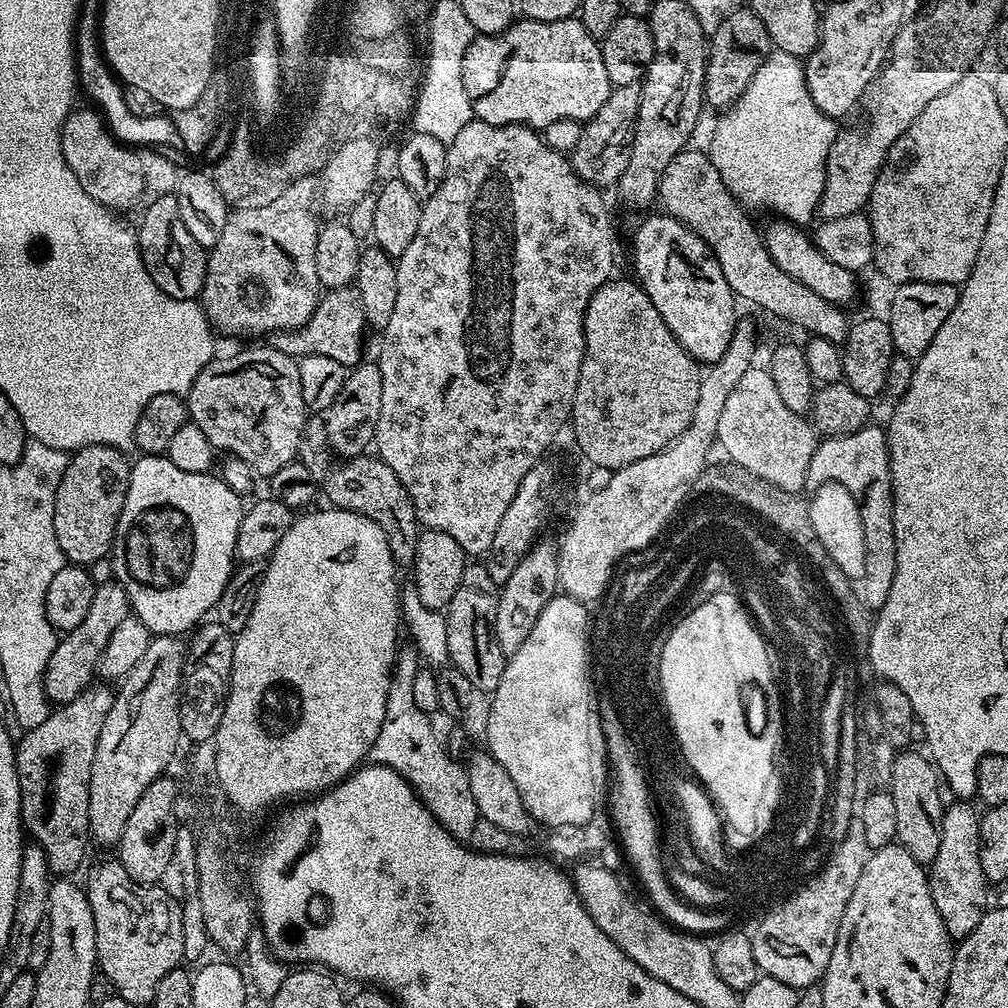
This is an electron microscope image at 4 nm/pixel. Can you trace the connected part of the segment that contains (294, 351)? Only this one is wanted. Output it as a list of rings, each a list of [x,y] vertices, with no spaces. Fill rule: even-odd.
[[[332,290],[317,303],[314,314],[306,326],[294,332],[277,332],[271,337],[271,347],[277,348],[282,354],[299,358],[301,356],[325,356],[334,358],[334,362],[343,364],[351,370],[361,363],[364,355],[364,330],[366,323],[363,306],[359,299],[347,296],[344,290]]]

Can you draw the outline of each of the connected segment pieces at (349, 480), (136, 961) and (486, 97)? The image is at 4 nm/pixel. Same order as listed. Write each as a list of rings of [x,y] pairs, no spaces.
[[[376,454],[344,458],[339,463],[337,468],[330,469],[324,476],[322,492],[328,495],[327,503],[334,508],[362,514],[370,518],[370,522],[378,522],[378,526],[382,526],[382,534],[386,534],[397,569],[411,569],[422,528],[416,519],[414,502],[406,486],[398,482],[398,474],[394,474],[394,470],[390,470],[390,466],[386,466],[386,462]]]
[[[119,859],[104,860],[88,876],[86,883],[90,910],[94,914],[96,931],[96,962],[99,971],[112,983],[111,991],[120,996],[129,1006],[151,1005],[154,990],[162,977],[170,970],[185,963],[183,956],[181,901],[171,896],[164,886],[137,886],[128,877]]]
[[[520,18],[513,22],[505,32],[499,32],[497,36],[473,35],[470,46],[462,58],[462,86],[466,90],[466,98],[472,103],[472,115],[475,119],[491,124],[527,124],[528,127],[537,130],[543,130],[546,126],[550,126],[550,122],[559,120],[575,120],[577,122],[591,120],[594,114],[598,114],[598,110],[602,110],[602,102],[606,102],[606,98],[612,93],[614,87],[606,74],[606,66],[602,62],[597,37],[588,33],[586,26],[582,26],[579,18],[569,18],[558,22],[538,22]]]

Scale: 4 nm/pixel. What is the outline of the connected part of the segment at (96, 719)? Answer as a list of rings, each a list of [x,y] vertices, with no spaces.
[[[107,683],[98,684],[85,688],[70,703],[49,711],[46,720],[32,731],[25,731],[15,745],[20,819],[27,835],[46,854],[48,869],[60,878],[76,874],[72,872],[79,870],[90,845],[90,770],[102,722],[106,722],[114,699],[113,689],[108,689],[111,687]]]

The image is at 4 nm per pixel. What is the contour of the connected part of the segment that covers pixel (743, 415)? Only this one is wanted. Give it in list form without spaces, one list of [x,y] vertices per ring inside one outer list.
[[[753,366],[734,386],[722,410],[716,440],[729,455],[727,457],[742,466],[745,473],[794,493],[805,487],[806,471],[818,443],[811,423],[786,406],[775,389],[771,374],[762,366]]]

